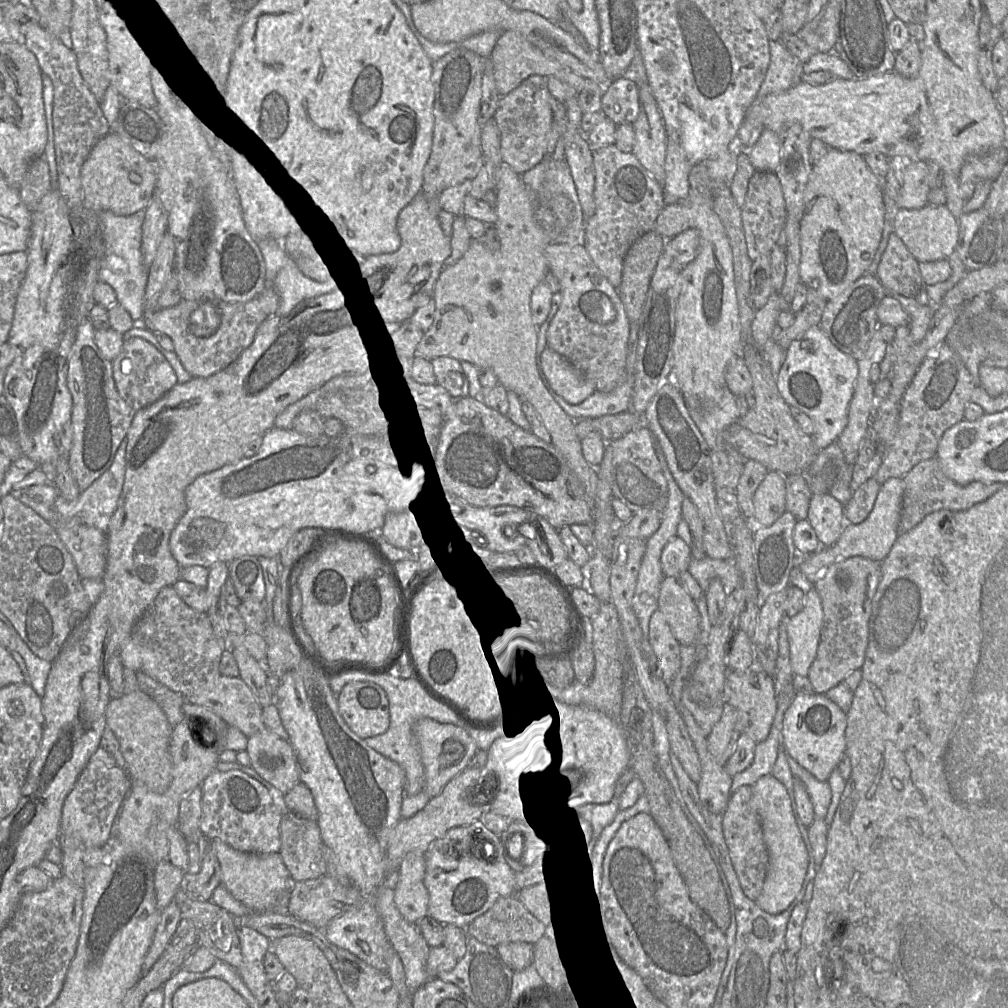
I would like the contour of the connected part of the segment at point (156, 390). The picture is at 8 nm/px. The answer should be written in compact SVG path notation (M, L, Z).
M139 337L123 342L120 354L112 361L112 371L118 394L134 411L154 403L177 384L176 375L165 357Z

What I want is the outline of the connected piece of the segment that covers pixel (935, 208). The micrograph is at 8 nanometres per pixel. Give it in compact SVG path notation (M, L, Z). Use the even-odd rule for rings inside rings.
M927 204L920 209L899 209L892 227L893 233L899 237L918 262L948 259L955 250L959 234L959 220L946 205Z

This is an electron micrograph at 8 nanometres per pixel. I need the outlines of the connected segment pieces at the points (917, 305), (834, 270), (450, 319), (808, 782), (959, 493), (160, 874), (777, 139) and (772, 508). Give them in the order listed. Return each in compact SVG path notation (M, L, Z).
M899 294L892 295L909 315L908 324L912 344L922 340L931 323L936 311L936 306L928 304L927 301L920 301L917 298L905 297Z
M829 148L818 162L812 164L803 192L803 213L799 224L800 280L806 286L816 289L825 300L831 300L866 272L884 230L882 183L867 166L864 156L853 151Z
M501 164L494 170L495 178L495 189L497 202L494 208L494 211L497 215L497 221L493 225L488 227L493 227L498 236L500 247L498 250L486 249L482 242L479 242L478 239L473 239L470 243L469 248L464 253L464 255L452 266L448 266L442 269L440 272L433 288L432 298L435 302L435 311L434 318L431 326L424 334L421 336L419 344L417 346L417 351L415 357L425 363L431 363L432 360L439 357L449 357L458 360L459 362L469 362L475 365L478 368L490 368L493 370L497 376L498 383L503 385L507 390L515 392L520 399L524 399L532 404L536 412L538 413L541 421L543 422L545 428L547 429L550 437L551 443L561 452L565 458L568 466L578 477L581 484L584 486L586 491L586 501L590 504L592 509L592 526L594 524L594 501L596 497L596 488L598 483L598 475L596 468L590 466L583 457L581 449L581 440L575 432L575 421L569 417L563 409L554 401L553 397L547 390L540 373L538 372L536 364L536 348L537 348L537 337L538 337L538 328L532 319L530 299L533 289L541 282L544 281L545 275L549 271L547 259L544 255L545 248L550 244L549 234L538 224L535 218L535 212L537 209L537 196L536 194L522 181L520 175L515 173L509 166L506 164Z
M787 755L787 761L793 777L804 784L809 794L815 818L825 819L831 801L831 789L828 782L817 780L789 755Z
M934 457L915 465L904 477L904 492L901 503L898 536L915 527L928 514L939 510L962 511L982 502L992 496L1007 483L983 483L973 481L966 485L959 485L949 479Z
M168 861L156 864L154 888L156 906L162 911L176 897L183 879L183 871Z
M763 129L758 141L749 149L744 149L756 171L775 172L780 162L781 137L770 129Z
M768 471L758 485L753 497L752 524L769 527L785 510L785 477Z

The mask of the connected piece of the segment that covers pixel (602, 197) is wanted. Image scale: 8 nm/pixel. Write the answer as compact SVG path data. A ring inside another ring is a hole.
M614 144L592 151L592 161L596 209L585 225L583 246L602 275L617 289L629 247L639 236L653 230L665 205L663 189L632 153L623 153Z

